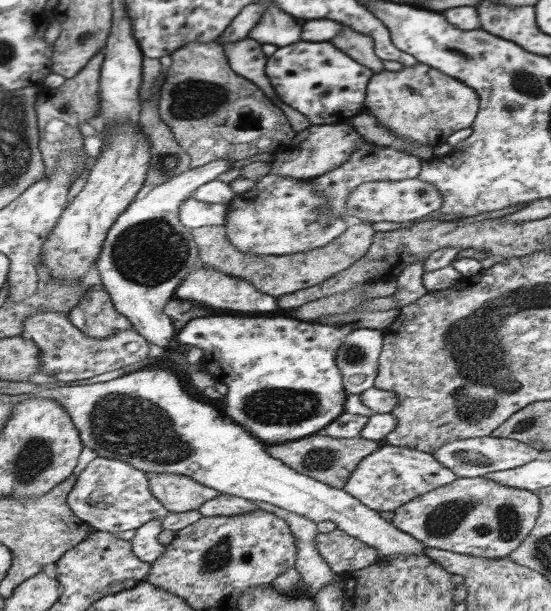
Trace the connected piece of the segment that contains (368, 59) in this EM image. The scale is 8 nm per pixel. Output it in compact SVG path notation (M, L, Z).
M345 29L341 33L343 33L341 39L333 37L333 41L331 41L337 49L340 49L359 65L368 67L373 74L384 69L382 60L376 56L372 37L361 35L361 33L351 31L351 29Z

